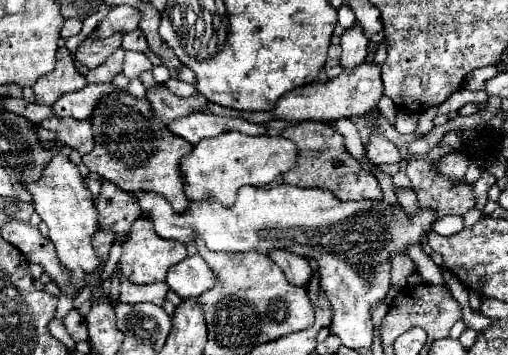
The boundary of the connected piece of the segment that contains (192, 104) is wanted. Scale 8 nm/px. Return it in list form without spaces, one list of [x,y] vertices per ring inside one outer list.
[[[158,86],[154,90],[148,90],[146,96],[152,104],[156,120],[162,122],[162,124],[168,124],[178,116],[186,116],[186,114],[192,114],[192,112],[202,112],[204,106],[208,104],[208,100],[202,98],[200,94],[190,96],[190,98],[180,98],[180,96],[174,96],[172,92],[168,92],[166,86]]]

